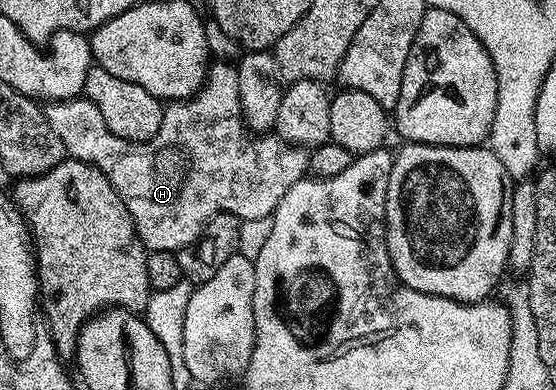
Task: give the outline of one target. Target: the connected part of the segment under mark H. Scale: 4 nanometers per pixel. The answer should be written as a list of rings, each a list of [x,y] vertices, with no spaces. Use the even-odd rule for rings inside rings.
[[[214,61],[205,83],[193,97],[170,101],[165,106],[159,132],[146,142],[128,142],[115,136],[103,121],[99,108],[84,96],[48,103],[44,111],[51,128],[55,128],[59,140],[63,140],[66,155],[99,168],[99,172],[111,180],[111,188],[119,192],[127,212],[131,212],[139,240],[150,252],[176,252],[193,245],[201,237],[205,225],[217,214],[234,214],[242,220],[270,217],[279,200],[287,196],[287,188],[309,174],[310,151],[306,147],[290,146],[273,132],[256,134],[247,129],[241,117],[239,76],[232,61]]]

